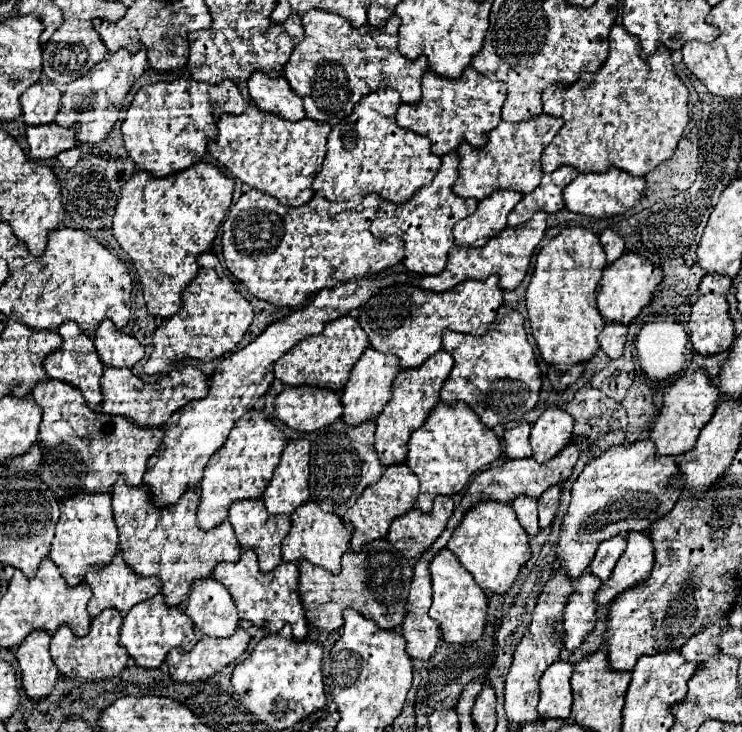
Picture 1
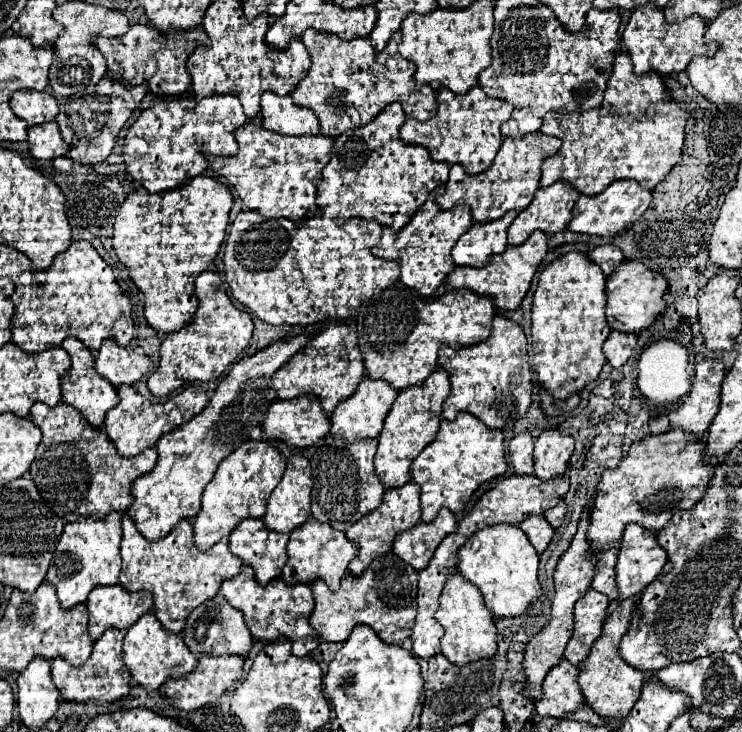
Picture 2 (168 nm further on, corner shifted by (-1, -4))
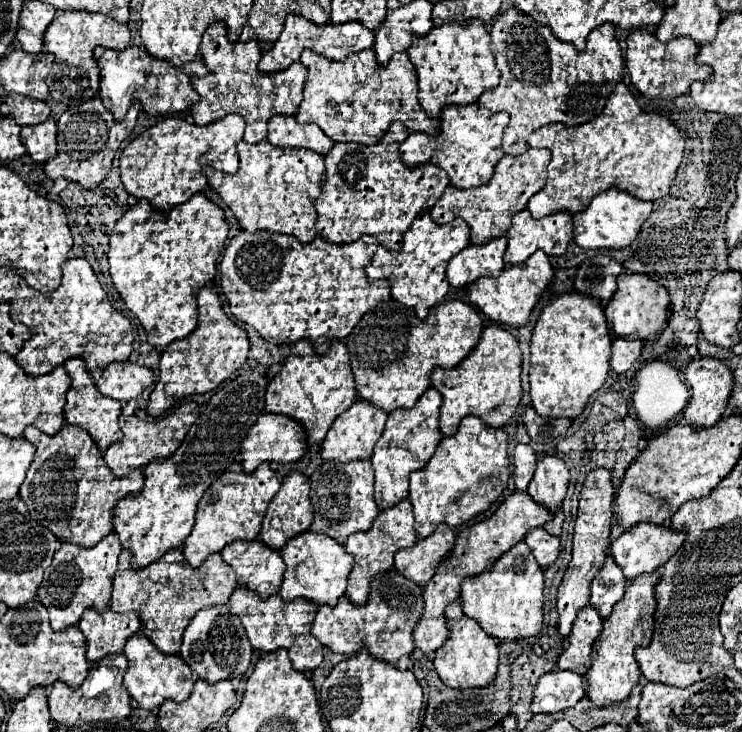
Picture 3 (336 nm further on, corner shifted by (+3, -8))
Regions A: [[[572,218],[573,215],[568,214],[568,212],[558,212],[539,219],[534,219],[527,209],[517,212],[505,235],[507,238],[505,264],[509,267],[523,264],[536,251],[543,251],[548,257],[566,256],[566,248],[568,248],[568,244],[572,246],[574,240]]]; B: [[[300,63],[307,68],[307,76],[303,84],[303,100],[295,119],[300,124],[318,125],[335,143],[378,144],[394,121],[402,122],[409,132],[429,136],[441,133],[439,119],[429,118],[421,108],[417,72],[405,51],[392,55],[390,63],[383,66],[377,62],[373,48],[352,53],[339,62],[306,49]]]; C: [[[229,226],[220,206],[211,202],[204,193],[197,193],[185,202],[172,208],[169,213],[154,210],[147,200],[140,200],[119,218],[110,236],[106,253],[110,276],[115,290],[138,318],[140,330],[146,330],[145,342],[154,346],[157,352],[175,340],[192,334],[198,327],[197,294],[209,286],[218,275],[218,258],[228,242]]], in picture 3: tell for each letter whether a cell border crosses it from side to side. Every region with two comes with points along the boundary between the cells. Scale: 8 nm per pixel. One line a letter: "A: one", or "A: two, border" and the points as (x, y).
A: one
B: one
C: one

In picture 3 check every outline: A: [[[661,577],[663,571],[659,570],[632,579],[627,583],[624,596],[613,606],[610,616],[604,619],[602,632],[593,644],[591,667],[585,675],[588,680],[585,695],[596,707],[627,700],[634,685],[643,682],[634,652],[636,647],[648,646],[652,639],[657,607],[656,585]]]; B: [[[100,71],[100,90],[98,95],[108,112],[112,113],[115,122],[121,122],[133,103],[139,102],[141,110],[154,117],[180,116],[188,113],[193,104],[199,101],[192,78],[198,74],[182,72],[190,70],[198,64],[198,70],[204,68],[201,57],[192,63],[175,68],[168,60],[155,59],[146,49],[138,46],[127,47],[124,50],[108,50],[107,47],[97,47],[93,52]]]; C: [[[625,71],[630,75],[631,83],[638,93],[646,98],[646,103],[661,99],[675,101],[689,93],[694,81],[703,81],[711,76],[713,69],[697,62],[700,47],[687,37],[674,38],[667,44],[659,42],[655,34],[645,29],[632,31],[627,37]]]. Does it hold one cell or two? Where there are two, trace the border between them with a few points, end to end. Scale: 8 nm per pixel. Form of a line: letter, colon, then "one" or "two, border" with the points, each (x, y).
A: one
B: one
C: one

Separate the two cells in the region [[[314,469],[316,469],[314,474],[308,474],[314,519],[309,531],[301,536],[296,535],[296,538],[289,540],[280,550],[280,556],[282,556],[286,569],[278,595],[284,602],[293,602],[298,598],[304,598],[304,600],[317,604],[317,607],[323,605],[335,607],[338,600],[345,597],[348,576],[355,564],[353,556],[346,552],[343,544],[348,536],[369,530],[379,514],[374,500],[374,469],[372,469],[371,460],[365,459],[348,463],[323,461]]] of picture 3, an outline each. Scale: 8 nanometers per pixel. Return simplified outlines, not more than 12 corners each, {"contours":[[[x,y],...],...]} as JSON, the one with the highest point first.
{"contours":[[[371,460],[308,474],[309,531],[345,544],[379,514]],[[306,531],[280,550],[278,595],[317,607],[345,597],[355,561]]]}

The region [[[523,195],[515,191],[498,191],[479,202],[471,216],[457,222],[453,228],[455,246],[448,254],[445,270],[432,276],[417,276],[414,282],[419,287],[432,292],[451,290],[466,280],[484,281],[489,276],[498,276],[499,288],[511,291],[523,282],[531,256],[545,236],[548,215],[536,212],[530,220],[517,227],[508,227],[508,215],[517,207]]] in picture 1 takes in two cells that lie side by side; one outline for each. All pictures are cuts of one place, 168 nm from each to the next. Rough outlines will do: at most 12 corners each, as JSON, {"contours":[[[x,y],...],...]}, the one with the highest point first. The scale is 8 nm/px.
{"contours":[[[498,191],[453,228],[456,246],[479,248],[508,227],[523,195]],[[536,212],[486,246],[454,246],[445,270],[417,276],[432,292],[498,276],[511,291],[523,282],[545,236],[548,215]]]}

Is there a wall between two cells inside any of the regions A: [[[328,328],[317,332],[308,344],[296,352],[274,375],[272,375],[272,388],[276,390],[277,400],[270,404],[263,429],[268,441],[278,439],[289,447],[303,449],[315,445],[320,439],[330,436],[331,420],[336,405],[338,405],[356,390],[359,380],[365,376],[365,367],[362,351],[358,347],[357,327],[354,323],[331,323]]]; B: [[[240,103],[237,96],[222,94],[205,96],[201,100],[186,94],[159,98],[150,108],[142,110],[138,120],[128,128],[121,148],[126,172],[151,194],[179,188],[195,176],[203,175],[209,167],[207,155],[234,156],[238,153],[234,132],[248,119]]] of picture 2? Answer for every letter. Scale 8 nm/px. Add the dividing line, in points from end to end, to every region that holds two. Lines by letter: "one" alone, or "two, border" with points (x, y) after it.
A: two, border (277, 399), (289, 399), (303, 393), (312, 393), (319, 400), (321, 408), (328, 415)
B: one

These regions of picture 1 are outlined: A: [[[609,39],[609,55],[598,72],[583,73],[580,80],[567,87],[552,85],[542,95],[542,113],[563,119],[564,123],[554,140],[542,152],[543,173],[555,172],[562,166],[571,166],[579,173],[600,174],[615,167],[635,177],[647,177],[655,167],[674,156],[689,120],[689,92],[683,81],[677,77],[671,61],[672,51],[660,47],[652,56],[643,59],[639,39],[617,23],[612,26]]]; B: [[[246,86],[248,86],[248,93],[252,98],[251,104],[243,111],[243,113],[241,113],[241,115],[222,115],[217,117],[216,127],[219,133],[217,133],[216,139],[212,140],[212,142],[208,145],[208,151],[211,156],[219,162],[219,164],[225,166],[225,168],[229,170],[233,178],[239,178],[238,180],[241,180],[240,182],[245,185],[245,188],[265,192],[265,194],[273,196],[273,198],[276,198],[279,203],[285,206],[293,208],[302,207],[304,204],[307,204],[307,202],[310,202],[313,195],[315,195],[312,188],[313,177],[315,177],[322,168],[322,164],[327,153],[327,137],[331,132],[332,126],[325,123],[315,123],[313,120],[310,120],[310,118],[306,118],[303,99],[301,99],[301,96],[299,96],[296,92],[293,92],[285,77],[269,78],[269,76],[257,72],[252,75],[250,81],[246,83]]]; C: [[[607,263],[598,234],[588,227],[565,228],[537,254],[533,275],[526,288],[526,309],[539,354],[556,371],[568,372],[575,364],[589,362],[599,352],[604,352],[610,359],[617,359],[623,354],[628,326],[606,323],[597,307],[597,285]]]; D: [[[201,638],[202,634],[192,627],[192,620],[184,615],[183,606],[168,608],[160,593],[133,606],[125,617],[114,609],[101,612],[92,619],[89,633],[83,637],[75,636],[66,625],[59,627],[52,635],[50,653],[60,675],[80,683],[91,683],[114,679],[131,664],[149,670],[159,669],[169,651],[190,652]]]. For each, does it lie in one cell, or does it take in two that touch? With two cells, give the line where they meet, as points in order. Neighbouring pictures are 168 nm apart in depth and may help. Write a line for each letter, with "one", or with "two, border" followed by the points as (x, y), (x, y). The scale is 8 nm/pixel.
A: one
B: two, border (251, 104), (253, 103), (262, 111), (278, 115), (286, 120), (296, 121), (305, 118)
C: two, border (605, 322), (597, 337), (600, 351)
D: two, border (123, 617), (118, 643), (132, 663)

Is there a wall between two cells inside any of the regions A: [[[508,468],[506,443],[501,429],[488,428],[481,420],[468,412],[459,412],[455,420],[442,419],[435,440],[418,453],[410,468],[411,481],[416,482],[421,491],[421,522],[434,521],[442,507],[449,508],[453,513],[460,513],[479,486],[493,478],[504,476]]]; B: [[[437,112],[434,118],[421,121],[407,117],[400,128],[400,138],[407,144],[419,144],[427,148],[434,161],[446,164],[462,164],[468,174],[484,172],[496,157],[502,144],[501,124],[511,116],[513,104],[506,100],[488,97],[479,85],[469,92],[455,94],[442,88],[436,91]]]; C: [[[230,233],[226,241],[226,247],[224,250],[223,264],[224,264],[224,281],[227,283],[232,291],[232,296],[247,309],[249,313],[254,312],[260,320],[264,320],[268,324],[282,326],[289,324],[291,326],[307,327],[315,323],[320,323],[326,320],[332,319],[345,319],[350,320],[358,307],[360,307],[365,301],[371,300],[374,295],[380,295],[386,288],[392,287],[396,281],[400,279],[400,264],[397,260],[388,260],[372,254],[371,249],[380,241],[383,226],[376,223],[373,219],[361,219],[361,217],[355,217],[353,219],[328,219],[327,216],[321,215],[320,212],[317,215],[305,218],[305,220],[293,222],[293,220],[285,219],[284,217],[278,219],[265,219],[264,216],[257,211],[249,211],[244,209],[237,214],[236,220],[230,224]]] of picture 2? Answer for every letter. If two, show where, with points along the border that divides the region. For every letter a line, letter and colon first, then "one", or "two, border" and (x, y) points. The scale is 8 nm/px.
A: one
B: one
C: one

